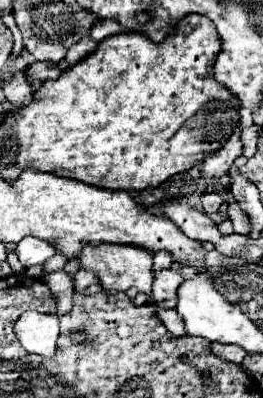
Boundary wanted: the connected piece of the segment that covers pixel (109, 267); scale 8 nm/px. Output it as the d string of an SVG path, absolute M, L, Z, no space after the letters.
M99 243L99 245L83 245L81 255L77 257L79 269L87 269L95 273L101 281L101 291L127 291L129 287L137 287L137 291L147 293L151 297L151 283L153 283L153 251L147 251L137 245L113 245L113 243Z

